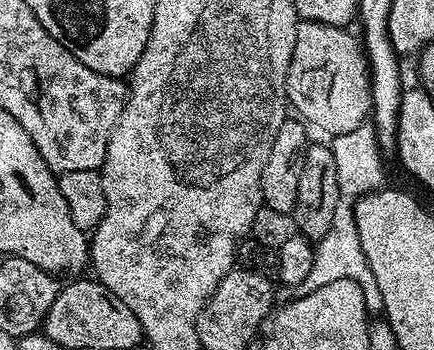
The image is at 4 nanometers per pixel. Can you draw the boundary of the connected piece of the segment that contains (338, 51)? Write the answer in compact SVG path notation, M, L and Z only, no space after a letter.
M298 22L295 37L295 53L291 57L291 65L285 78L285 94L290 108L293 107L298 116L310 128L318 127L326 131L329 137L351 133L351 129L359 129L361 123L370 118L373 110L373 88L371 86L371 68L367 52L362 40L352 35L352 30L344 27L332 27L322 23Z

